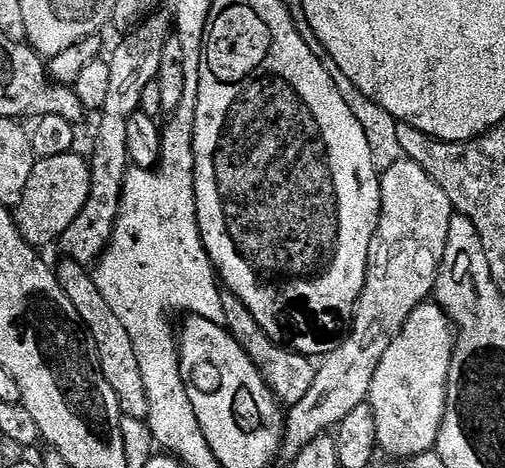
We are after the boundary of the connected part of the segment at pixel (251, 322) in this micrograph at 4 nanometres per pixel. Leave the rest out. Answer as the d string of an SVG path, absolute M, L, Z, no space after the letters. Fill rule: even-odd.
M224 292L223 302L227 312L225 325L231 336L239 342L243 350L251 356L252 361L259 366L260 373L266 378L268 385L274 390L280 402L287 407L296 405L309 391L309 387L313 387L316 362L310 357L303 356L302 353L295 352L294 349L284 347L280 342L274 341L236 293Z

